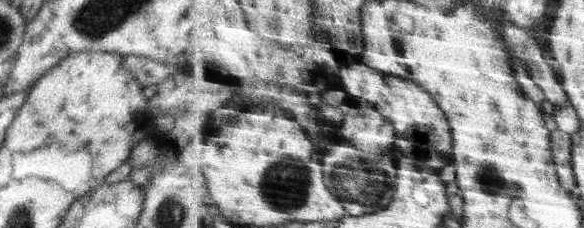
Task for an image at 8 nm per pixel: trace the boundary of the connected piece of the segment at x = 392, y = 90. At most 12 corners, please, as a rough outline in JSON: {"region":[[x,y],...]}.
{"region":[[361,60],[342,66],[352,100],[455,160],[453,126],[429,90]]}

